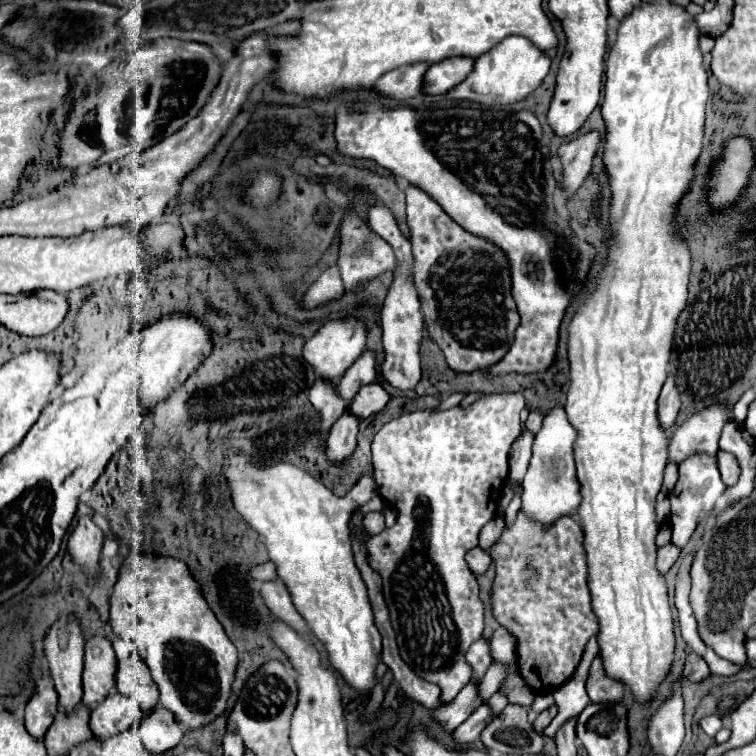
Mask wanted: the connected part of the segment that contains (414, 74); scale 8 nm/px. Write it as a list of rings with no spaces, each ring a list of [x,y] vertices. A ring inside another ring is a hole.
[[[409,64],[403,68],[395,68],[391,72],[387,72],[387,76],[383,76],[377,84],[375,84],[375,92],[389,96],[395,102],[405,102],[411,100],[419,94],[421,90],[421,82],[423,82],[423,74],[427,72],[429,64]]]

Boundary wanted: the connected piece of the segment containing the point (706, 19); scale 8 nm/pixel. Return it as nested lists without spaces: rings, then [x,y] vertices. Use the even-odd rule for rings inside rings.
[[[703,12],[695,16],[695,24],[699,26],[699,32],[713,38],[727,30],[729,20],[731,20],[731,12]]]

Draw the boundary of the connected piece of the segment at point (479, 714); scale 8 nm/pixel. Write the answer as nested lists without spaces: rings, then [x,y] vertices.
[[[481,704],[459,728],[455,728],[455,732],[451,734],[453,746],[467,746],[467,744],[471,744],[489,722],[491,722],[489,706]]]

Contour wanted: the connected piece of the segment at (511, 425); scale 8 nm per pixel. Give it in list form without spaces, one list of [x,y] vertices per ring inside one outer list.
[[[501,392],[499,396],[483,396],[481,400],[473,402],[467,408],[455,406],[449,410],[415,410],[409,414],[403,414],[391,422],[387,422],[373,438],[373,466],[375,466],[375,482],[377,482],[377,490],[379,494],[397,508],[397,522],[391,528],[385,528],[381,534],[371,536],[367,542],[367,550],[369,550],[369,562],[371,566],[381,574],[383,578],[383,596],[385,602],[389,606],[391,612],[391,622],[397,634],[397,644],[399,644],[399,652],[401,658],[427,682],[439,684],[441,692],[443,692],[443,704],[451,702],[459,690],[469,682],[471,676],[471,668],[465,662],[465,652],[467,648],[479,640],[481,632],[483,632],[483,604],[479,600],[479,586],[475,580],[475,574],[469,570],[467,562],[465,562],[465,552],[469,548],[477,546],[477,536],[481,532],[481,528],[495,516],[497,504],[499,504],[499,492],[503,490],[503,480],[507,478],[507,458],[509,458],[509,448],[513,444],[513,440],[521,434],[521,418],[519,412],[525,406],[525,398],[521,392]]]

